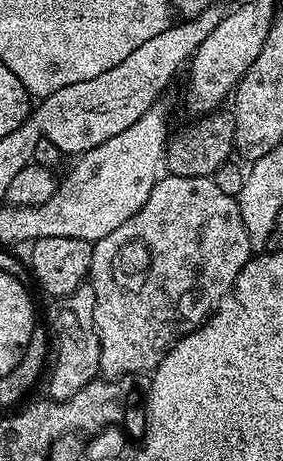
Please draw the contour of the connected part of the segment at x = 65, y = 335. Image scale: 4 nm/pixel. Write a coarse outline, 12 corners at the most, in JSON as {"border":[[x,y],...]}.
{"border":[[86,283],[50,305],[47,397],[95,380],[101,348]]}

